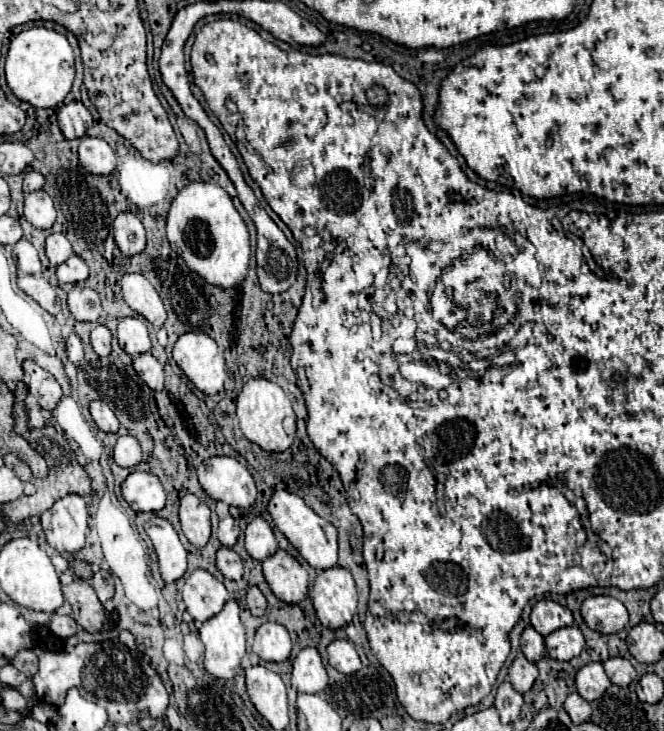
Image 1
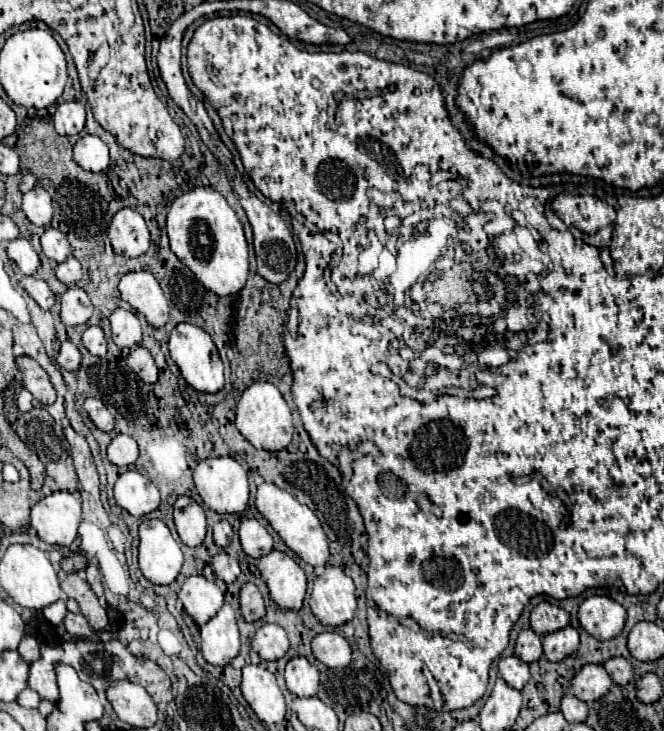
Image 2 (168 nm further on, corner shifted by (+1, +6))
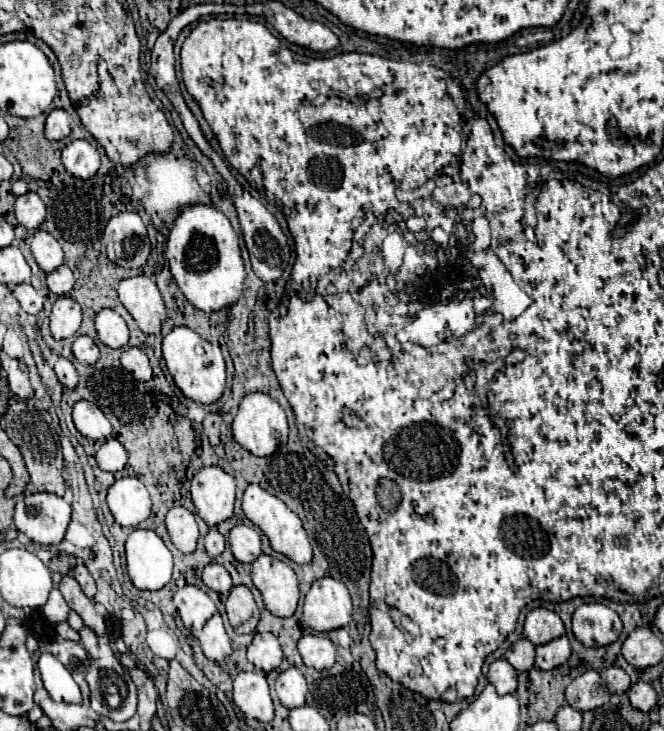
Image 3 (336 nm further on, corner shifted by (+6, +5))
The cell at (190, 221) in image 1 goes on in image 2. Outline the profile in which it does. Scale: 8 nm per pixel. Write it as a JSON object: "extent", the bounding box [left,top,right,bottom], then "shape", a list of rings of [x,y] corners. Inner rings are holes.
{"extent":[167,187,249,295],"shape":[[[195,187],[175,197],[167,213],[167,235],[171,251],[197,275],[199,283],[209,287],[209,291],[215,295],[235,295],[241,291],[249,277],[247,241],[237,213],[219,191]]]}

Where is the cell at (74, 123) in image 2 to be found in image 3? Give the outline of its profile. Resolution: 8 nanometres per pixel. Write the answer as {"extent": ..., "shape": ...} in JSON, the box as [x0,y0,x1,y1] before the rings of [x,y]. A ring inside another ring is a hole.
{"extent":[44,110,72,140],"shape":[[[52,110],[46,118],[44,134],[48,140],[62,140],[68,138],[72,132],[72,118],[66,110]]]}

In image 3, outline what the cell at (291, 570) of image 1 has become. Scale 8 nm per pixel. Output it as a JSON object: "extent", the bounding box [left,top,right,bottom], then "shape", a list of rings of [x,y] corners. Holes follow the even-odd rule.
{"extent":[252,554,300,618],"shape":[[[260,554],[256,558],[256,562],[252,564],[252,582],[260,590],[262,602],[264,602],[264,606],[266,606],[268,612],[272,612],[274,616],[280,616],[280,618],[286,618],[286,616],[294,614],[300,590],[298,590],[296,572],[286,562],[276,560],[272,556],[266,556],[266,554]]]}

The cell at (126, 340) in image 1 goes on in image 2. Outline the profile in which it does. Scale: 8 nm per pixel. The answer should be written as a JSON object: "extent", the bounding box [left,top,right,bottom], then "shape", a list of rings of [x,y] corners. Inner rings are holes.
{"extent":[111,309,141,347],"shape":[[[115,309],[111,315],[111,337],[119,347],[133,347],[141,343],[141,323],[133,311]]]}

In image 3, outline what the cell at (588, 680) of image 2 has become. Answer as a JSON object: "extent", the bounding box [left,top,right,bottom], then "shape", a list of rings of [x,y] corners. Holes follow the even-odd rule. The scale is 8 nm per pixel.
{"extent":[566,670,610,712],"shape":[[[596,670],[584,672],[582,676],[574,678],[566,688],[566,702],[578,712],[596,710],[604,706],[608,698],[610,698],[610,692]]]}

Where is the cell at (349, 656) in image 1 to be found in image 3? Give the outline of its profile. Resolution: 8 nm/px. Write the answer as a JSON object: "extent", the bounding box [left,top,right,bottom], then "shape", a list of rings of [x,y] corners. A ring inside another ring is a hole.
{"extent":[298,634,336,670],"shape":[[[306,634],[298,640],[298,652],[306,666],[324,670],[336,662],[336,648],[328,636]]]}

